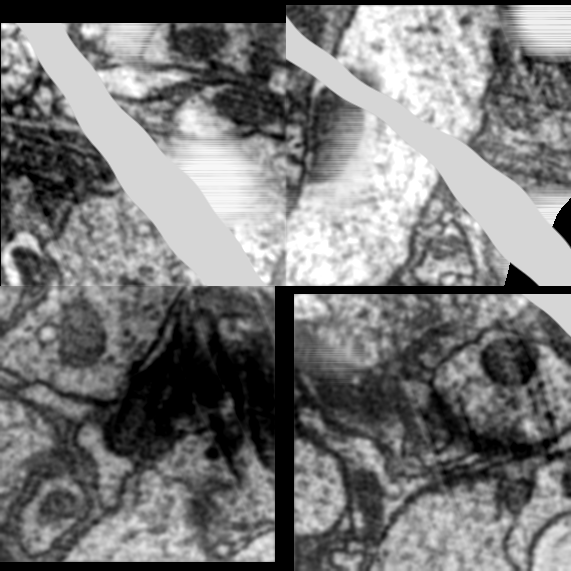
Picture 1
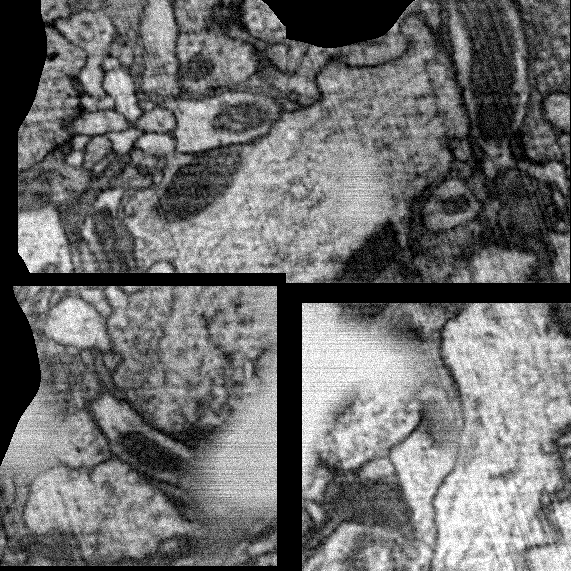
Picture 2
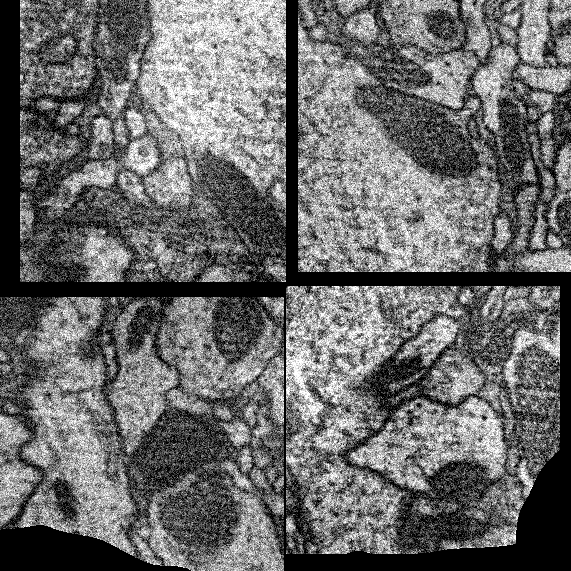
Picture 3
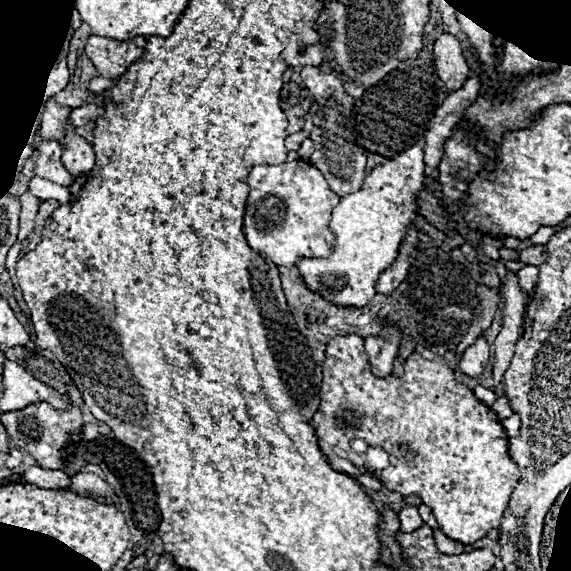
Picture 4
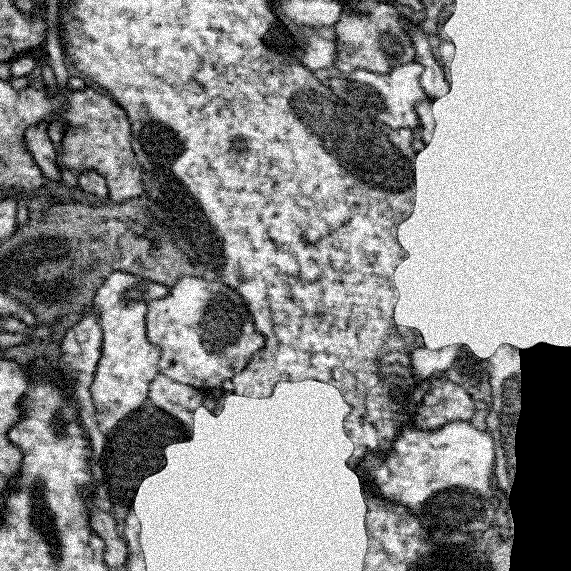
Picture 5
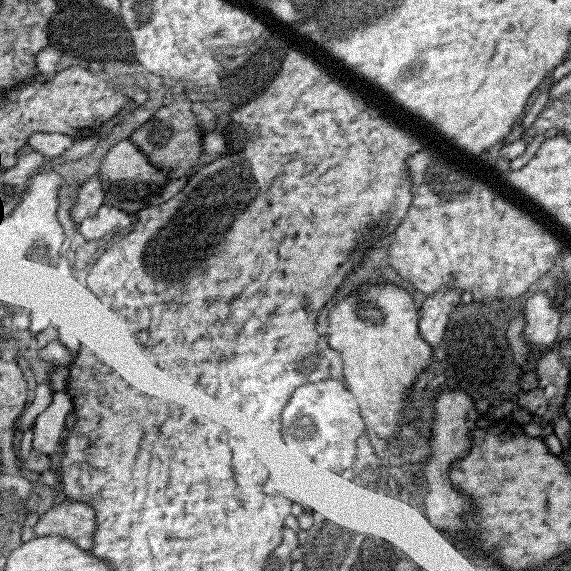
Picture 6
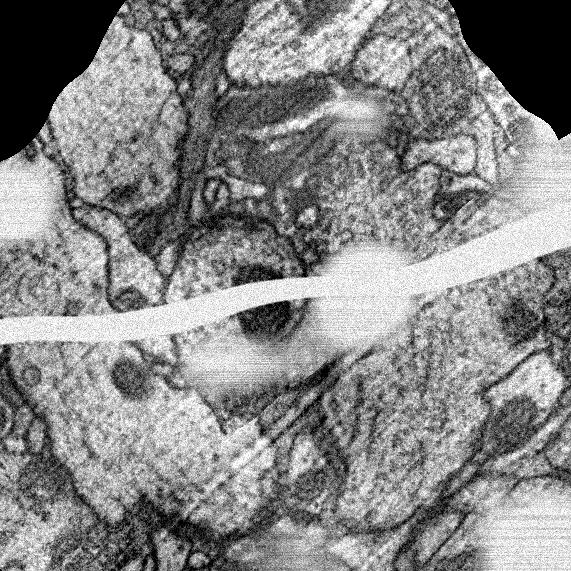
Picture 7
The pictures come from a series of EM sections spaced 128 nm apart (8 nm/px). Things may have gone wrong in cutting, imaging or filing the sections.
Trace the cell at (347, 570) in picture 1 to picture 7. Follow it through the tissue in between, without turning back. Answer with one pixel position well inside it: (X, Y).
(182, 62)

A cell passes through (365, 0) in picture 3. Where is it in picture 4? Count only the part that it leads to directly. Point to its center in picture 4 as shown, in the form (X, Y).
(89, 483)

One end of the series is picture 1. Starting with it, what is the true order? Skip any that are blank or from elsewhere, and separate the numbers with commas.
1, 7, 2, 3, 5, 4, 6

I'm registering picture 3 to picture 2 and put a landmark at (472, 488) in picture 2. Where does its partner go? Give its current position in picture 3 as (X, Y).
(90, 411)

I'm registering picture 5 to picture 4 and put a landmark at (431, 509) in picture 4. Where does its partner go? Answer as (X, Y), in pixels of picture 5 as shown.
(2, 74)

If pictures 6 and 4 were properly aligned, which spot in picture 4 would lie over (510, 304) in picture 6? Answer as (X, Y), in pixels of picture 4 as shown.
(447, 337)

